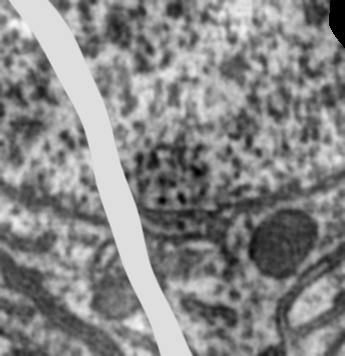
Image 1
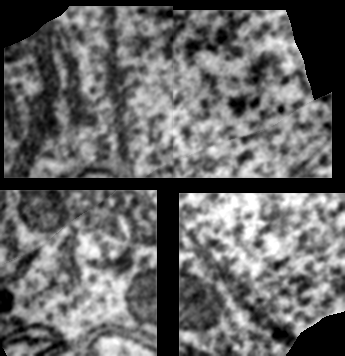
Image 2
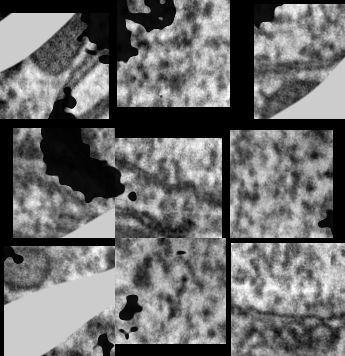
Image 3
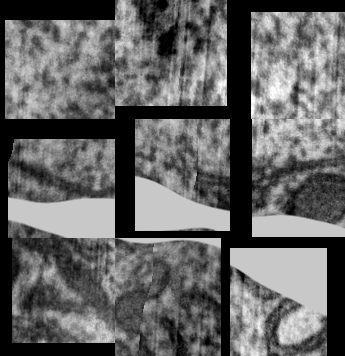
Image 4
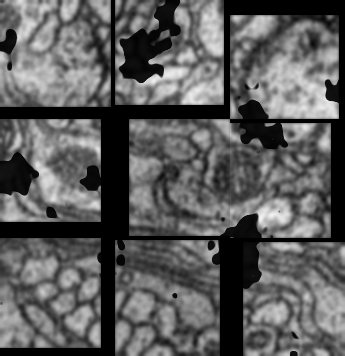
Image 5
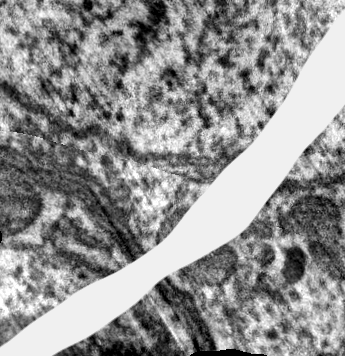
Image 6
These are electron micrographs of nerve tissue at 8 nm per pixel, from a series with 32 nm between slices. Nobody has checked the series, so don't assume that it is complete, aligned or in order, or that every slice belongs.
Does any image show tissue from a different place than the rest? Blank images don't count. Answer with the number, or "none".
5

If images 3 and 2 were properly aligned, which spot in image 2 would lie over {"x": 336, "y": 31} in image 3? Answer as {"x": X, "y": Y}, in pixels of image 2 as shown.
{"x": 275, "y": 297}

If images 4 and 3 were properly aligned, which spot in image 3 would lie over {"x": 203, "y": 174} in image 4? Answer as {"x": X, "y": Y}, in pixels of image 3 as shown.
{"x": 276, "y": 314}

